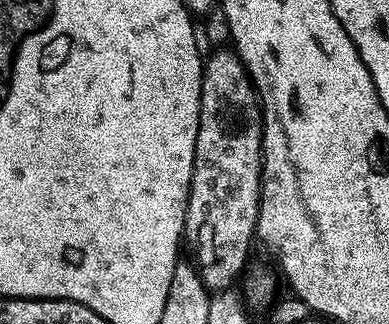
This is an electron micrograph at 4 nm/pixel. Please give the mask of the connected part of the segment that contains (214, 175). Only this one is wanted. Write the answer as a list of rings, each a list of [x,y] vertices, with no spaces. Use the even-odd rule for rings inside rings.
[[[215,50],[212,56],[206,57],[203,66],[203,81],[201,82],[201,110],[199,111],[199,129],[197,130],[197,142],[195,143],[195,161],[193,162],[193,174],[191,175],[191,189],[187,199],[187,217],[183,227],[185,248],[191,251],[190,259],[199,269],[199,276],[205,282],[210,291],[232,289],[239,275],[244,275],[243,267],[247,264],[247,255],[251,252],[251,240],[256,239],[255,227],[259,217],[259,195],[263,185],[263,109],[257,99],[257,93],[251,82],[251,75],[247,73],[247,67],[239,61],[238,56],[231,50]]]

